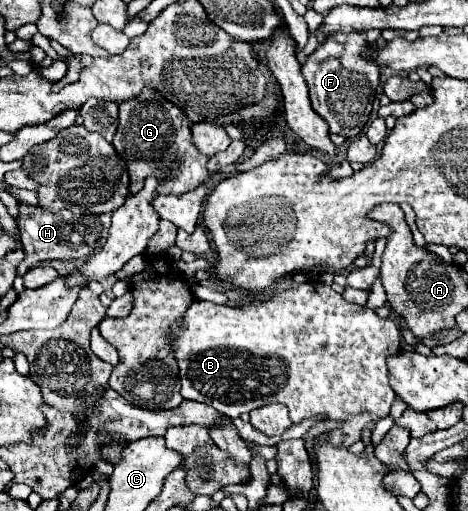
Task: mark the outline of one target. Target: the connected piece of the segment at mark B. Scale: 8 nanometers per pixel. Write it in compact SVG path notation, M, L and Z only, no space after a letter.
M307 281L297 289L273 295L269 301L243 307L197 299L187 309L183 325L171 325L171 339L171 353L179 365L181 397L211 405L229 419L267 403L283 403L289 407L293 423L321 413L329 419L343 419L343 427L331 431L331 441L349 447L361 439L361 431L369 421L387 417L395 401L387 377L387 357L399 353L401 331L397 323L391 317L381 319L369 307L343 301L339 293L323 283Z

